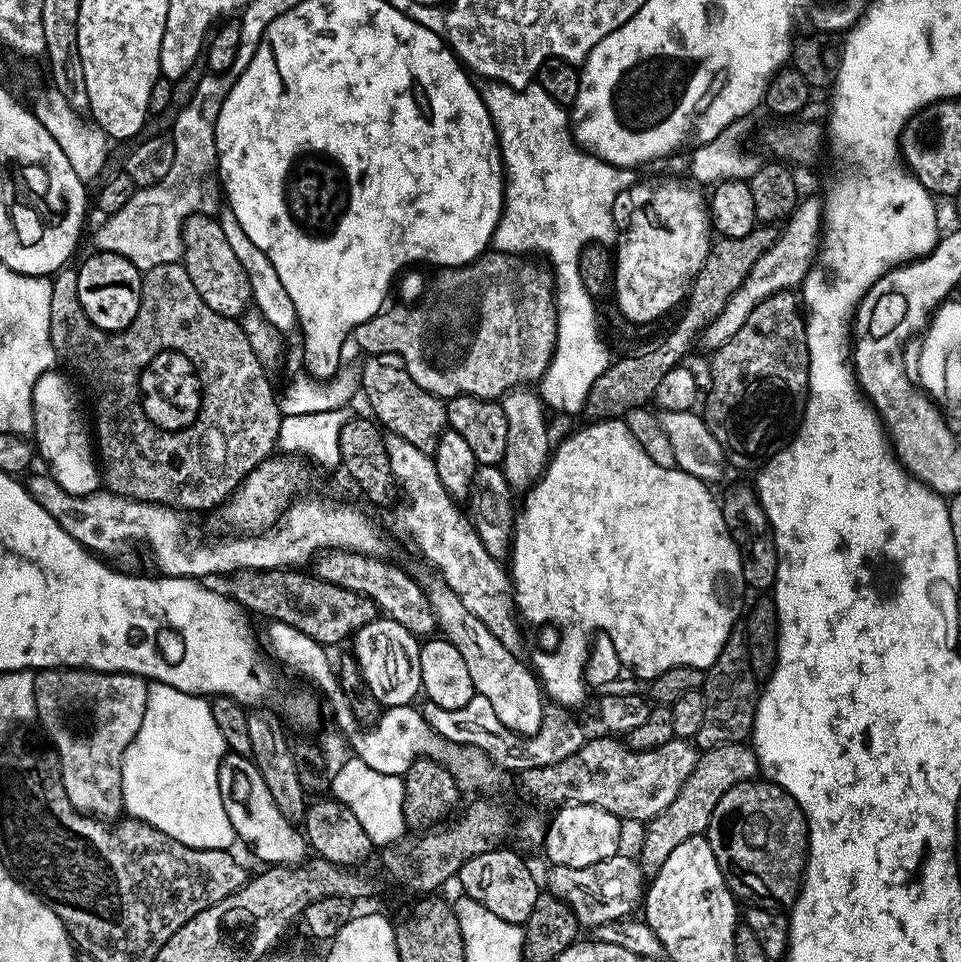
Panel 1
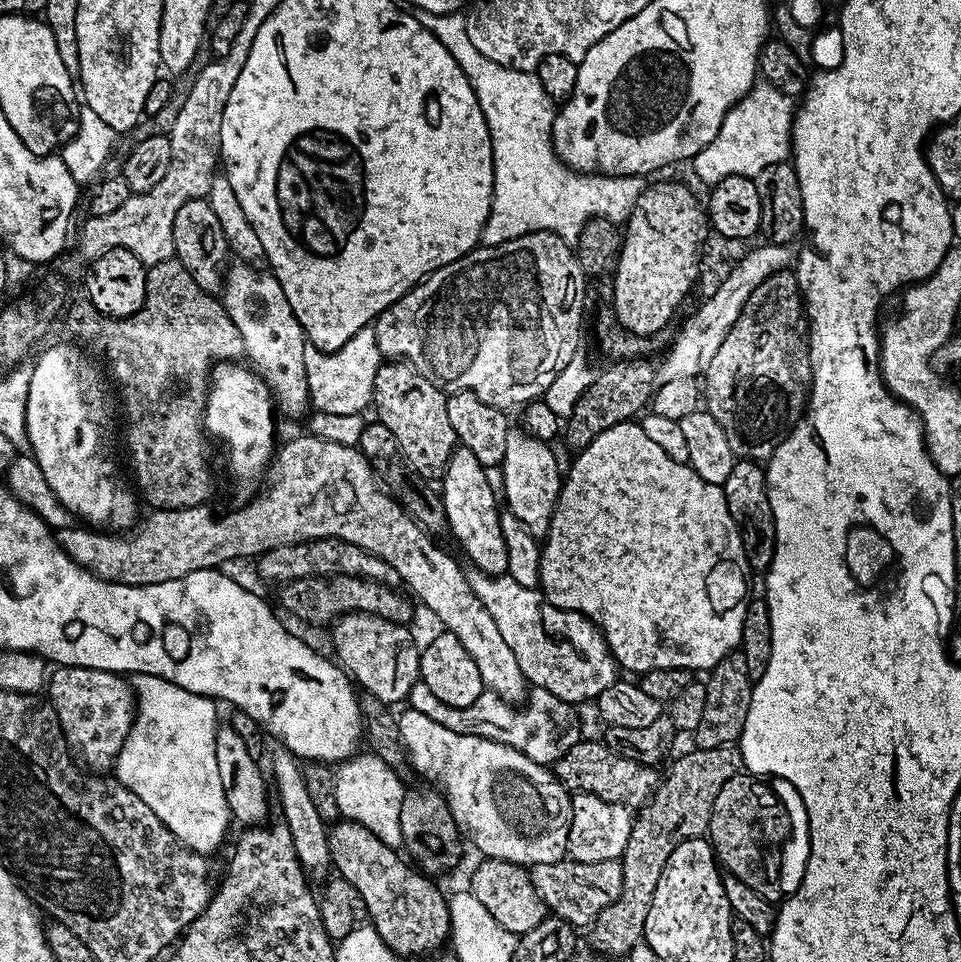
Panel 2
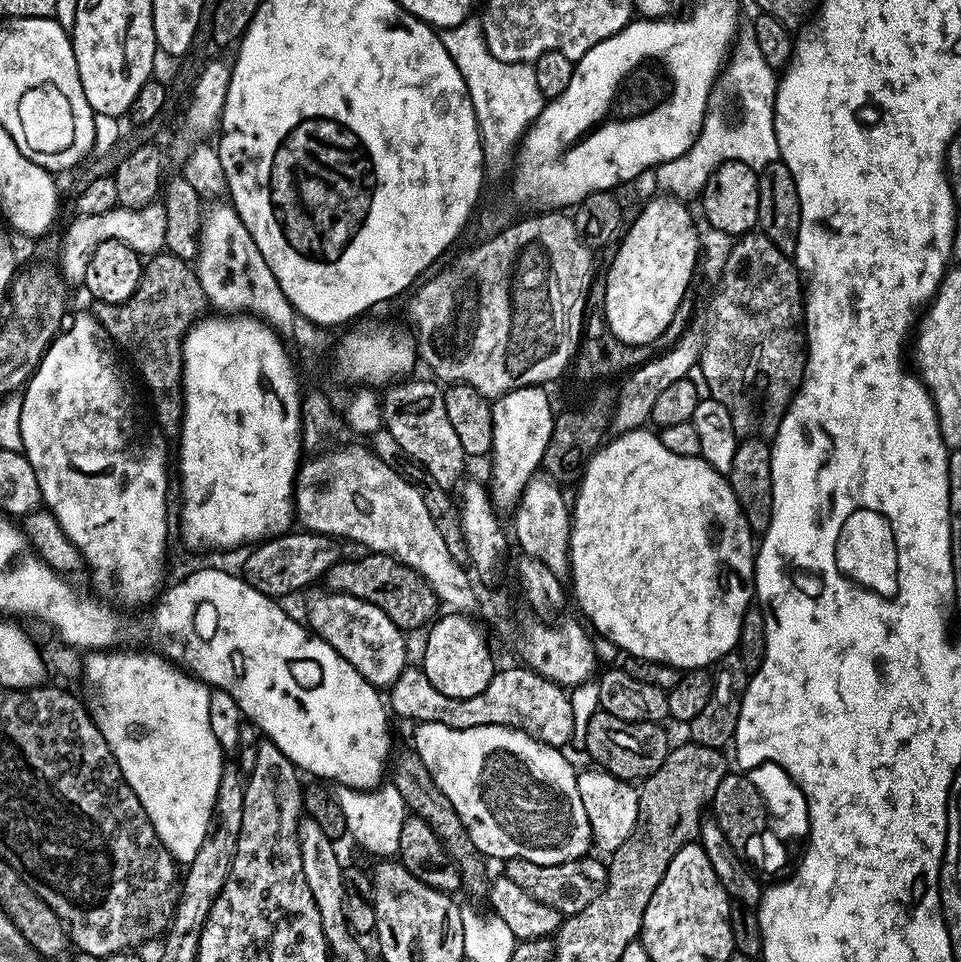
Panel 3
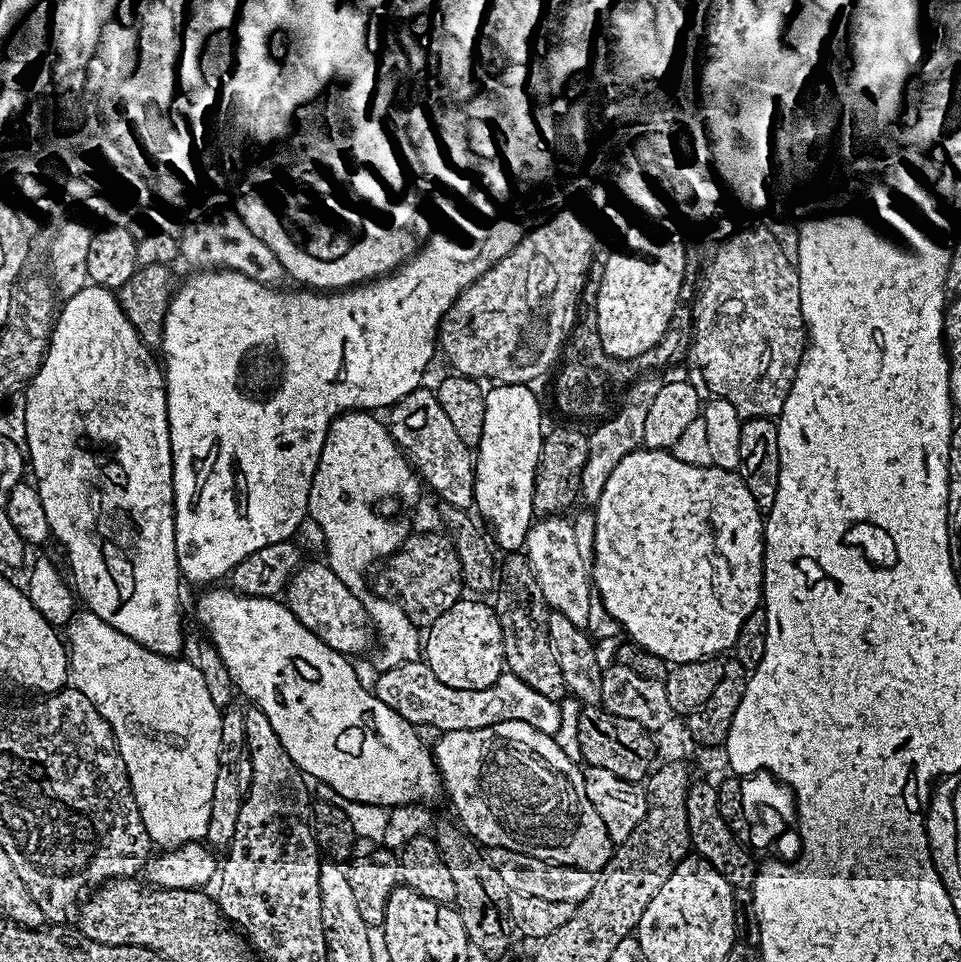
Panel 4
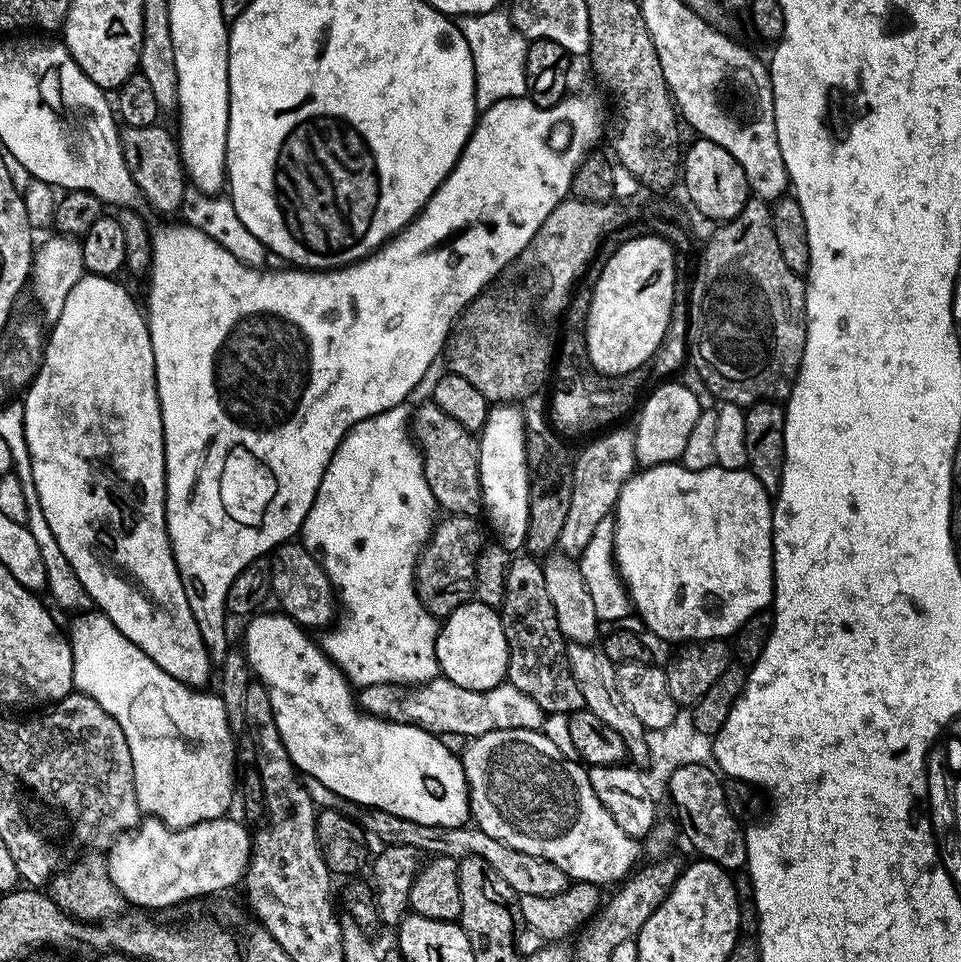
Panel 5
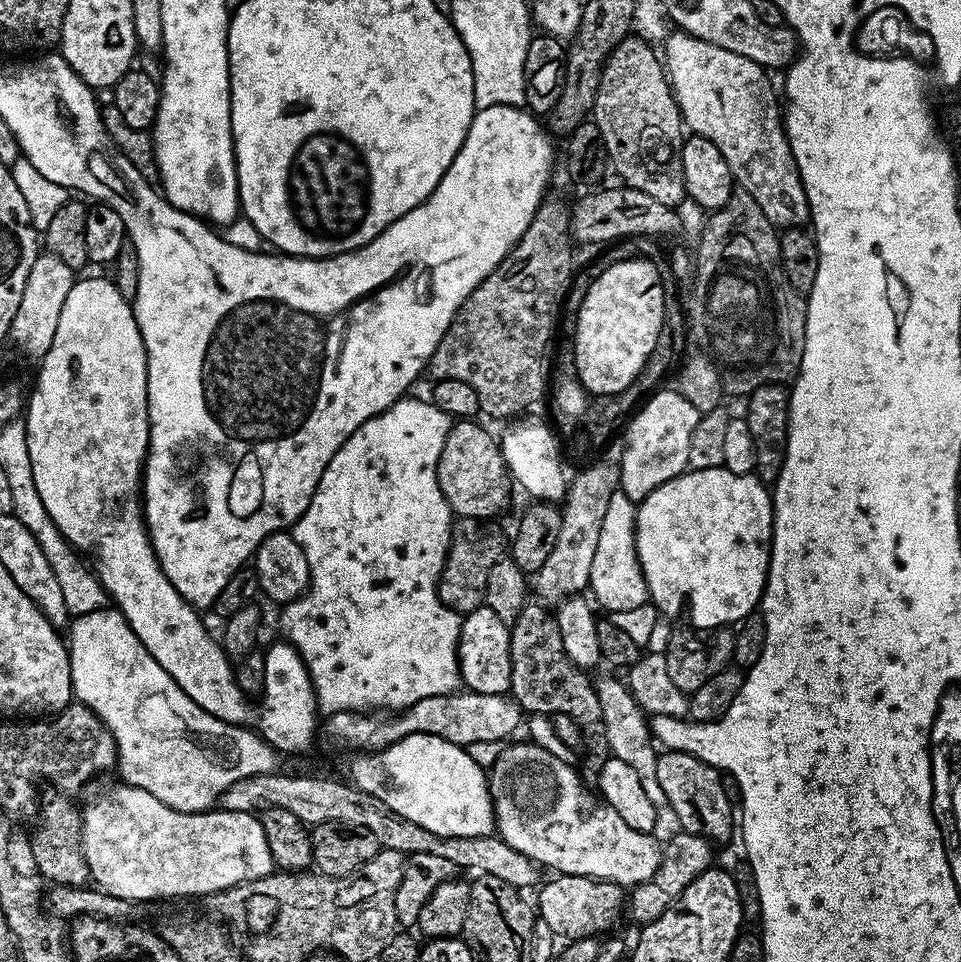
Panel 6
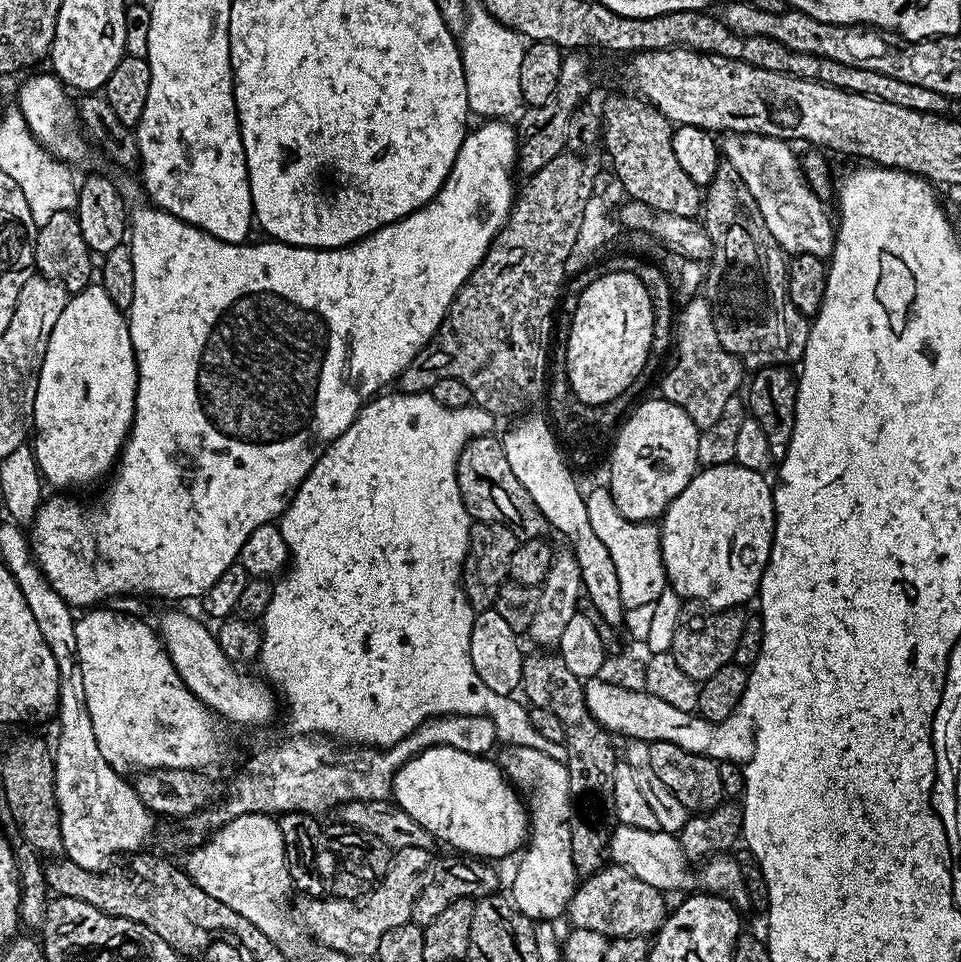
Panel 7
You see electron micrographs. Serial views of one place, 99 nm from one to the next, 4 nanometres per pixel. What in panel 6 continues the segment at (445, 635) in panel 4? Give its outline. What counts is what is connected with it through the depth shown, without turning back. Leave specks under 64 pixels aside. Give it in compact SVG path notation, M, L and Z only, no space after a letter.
M481 606L467 613L463 617L460 626L460 646L458 655L460 657L460 678L463 687L469 692L477 692L478 694L494 694L495 696L503 696L512 687L512 663L510 662L510 638L512 633L509 625L502 622L502 618L498 618L498 614L494 614L494 610L490 610L486 606Z

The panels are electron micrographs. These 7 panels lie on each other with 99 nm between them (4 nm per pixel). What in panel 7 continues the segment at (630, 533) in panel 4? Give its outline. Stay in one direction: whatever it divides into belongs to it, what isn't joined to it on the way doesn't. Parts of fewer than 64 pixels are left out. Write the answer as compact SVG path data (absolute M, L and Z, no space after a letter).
M723 464L697 471L692 481L678 494L659 521L661 560L671 591L685 601L699 602L708 610L740 608L760 591L760 579L768 565L776 511L772 501L773 485L763 472L746 470L746 466Z

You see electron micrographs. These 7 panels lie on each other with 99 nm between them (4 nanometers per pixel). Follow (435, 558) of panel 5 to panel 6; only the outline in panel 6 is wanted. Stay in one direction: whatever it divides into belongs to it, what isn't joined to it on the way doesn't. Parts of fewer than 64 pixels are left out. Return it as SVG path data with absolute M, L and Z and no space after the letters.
M473 516L459 517L452 525L452 545L444 569L440 572L440 601L456 612L467 614L484 604L486 578L494 562L505 559L506 536L492 520L475 520Z

